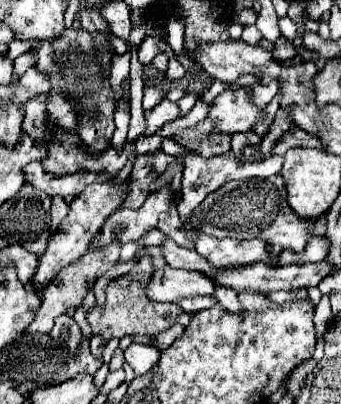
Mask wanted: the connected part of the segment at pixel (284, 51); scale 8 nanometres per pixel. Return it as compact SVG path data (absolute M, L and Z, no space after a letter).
M280 37L280 39L276 41L272 53L274 53L274 59L278 59L278 61L288 61L288 59L292 59L292 57L296 55L296 49L292 47L290 41L286 41L284 37Z

